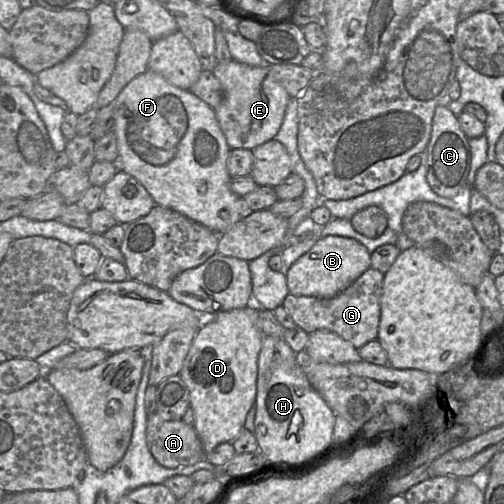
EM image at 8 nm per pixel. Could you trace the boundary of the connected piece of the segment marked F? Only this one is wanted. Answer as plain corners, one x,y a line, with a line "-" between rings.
148,69
143,74
140,74
139,76
131,80
122,89
122,91
113,101
113,111
114,126
111,131
115,133
117,138
117,147
119,152
118,159
122,161
123,171
137,179
151,195
157,205
176,211
186,216
187,218
202,224
210,230
219,233
227,232
238,221
240,221
244,217
249,216
249,214
252,212
252,210
244,201
243,197
234,194
230,190
229,184
231,177
227,170
227,158
231,149
228,146
225,136
220,129
214,109
211,108
207,103
192,94
189,90
183,90
170,84
163,76

